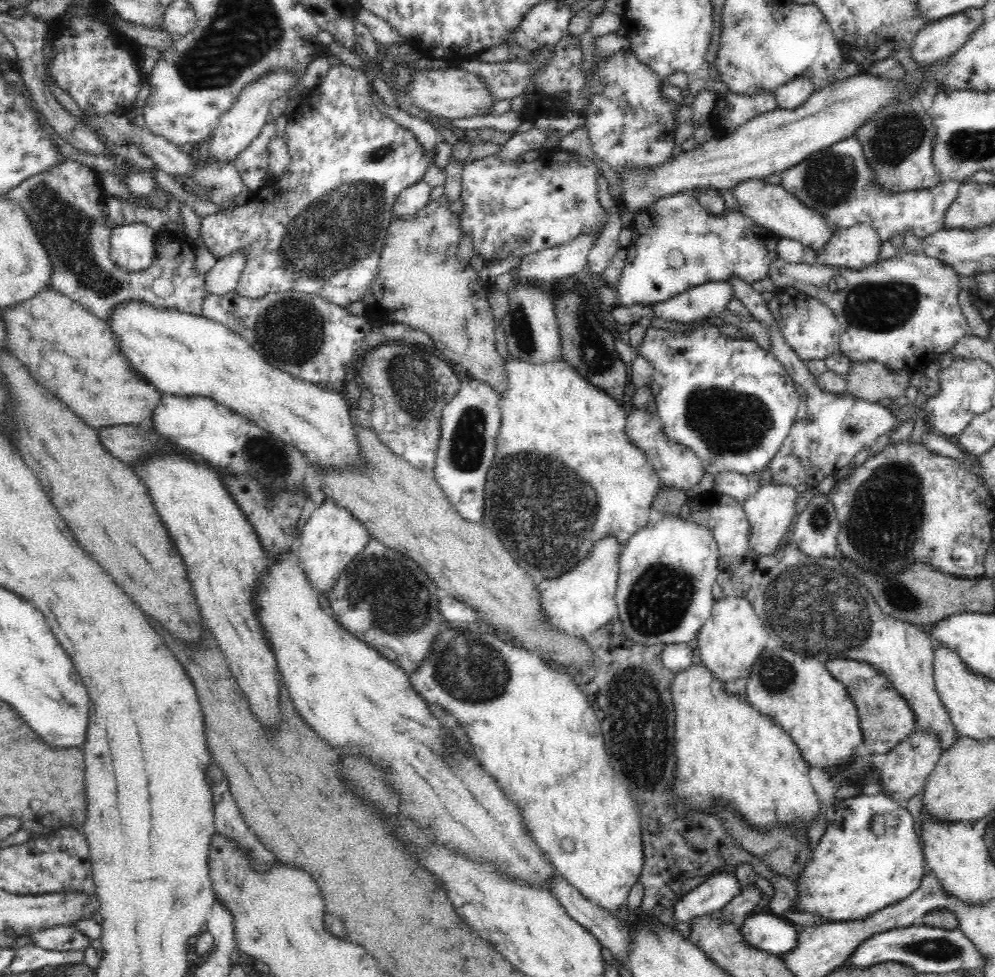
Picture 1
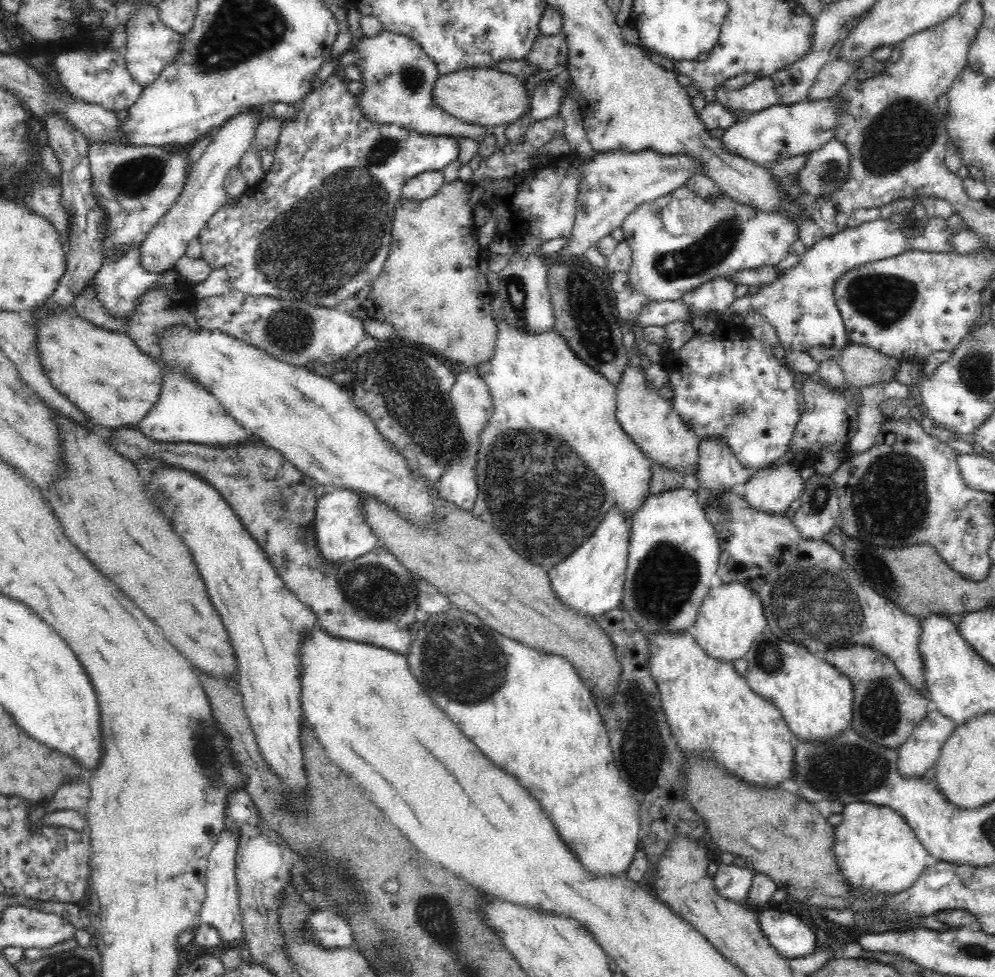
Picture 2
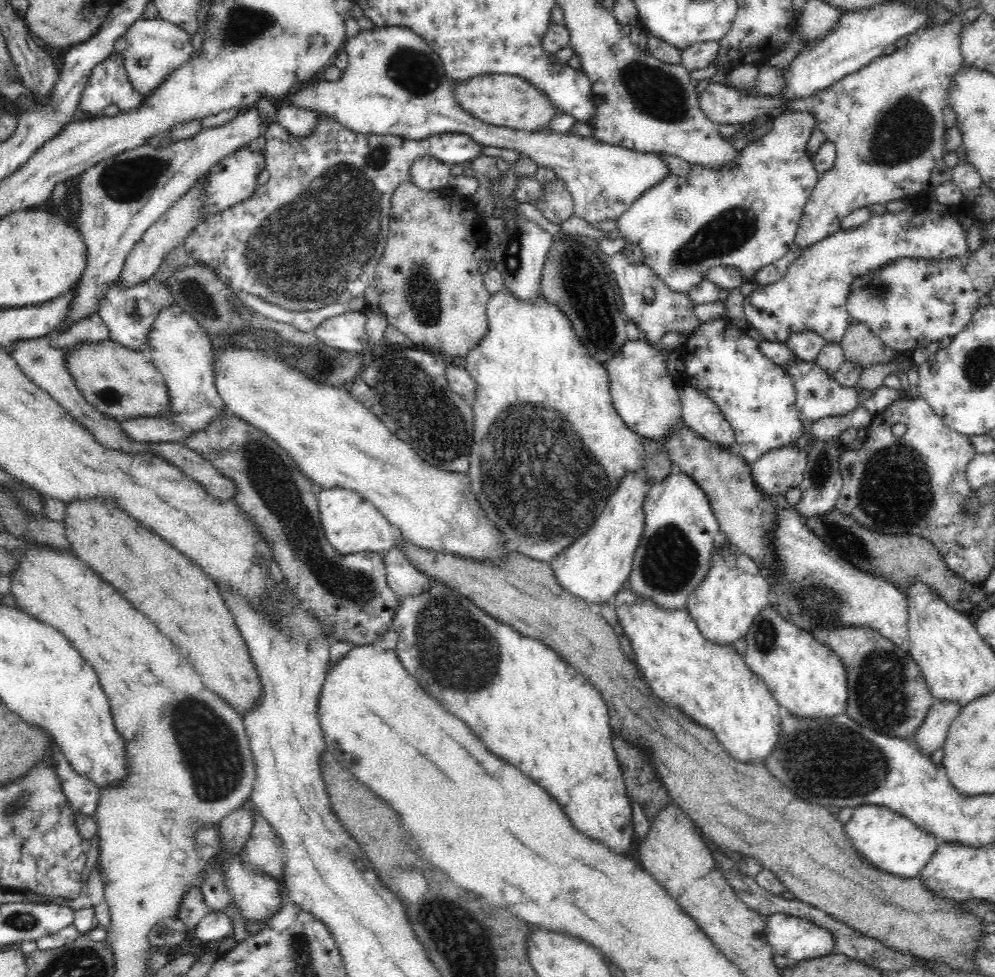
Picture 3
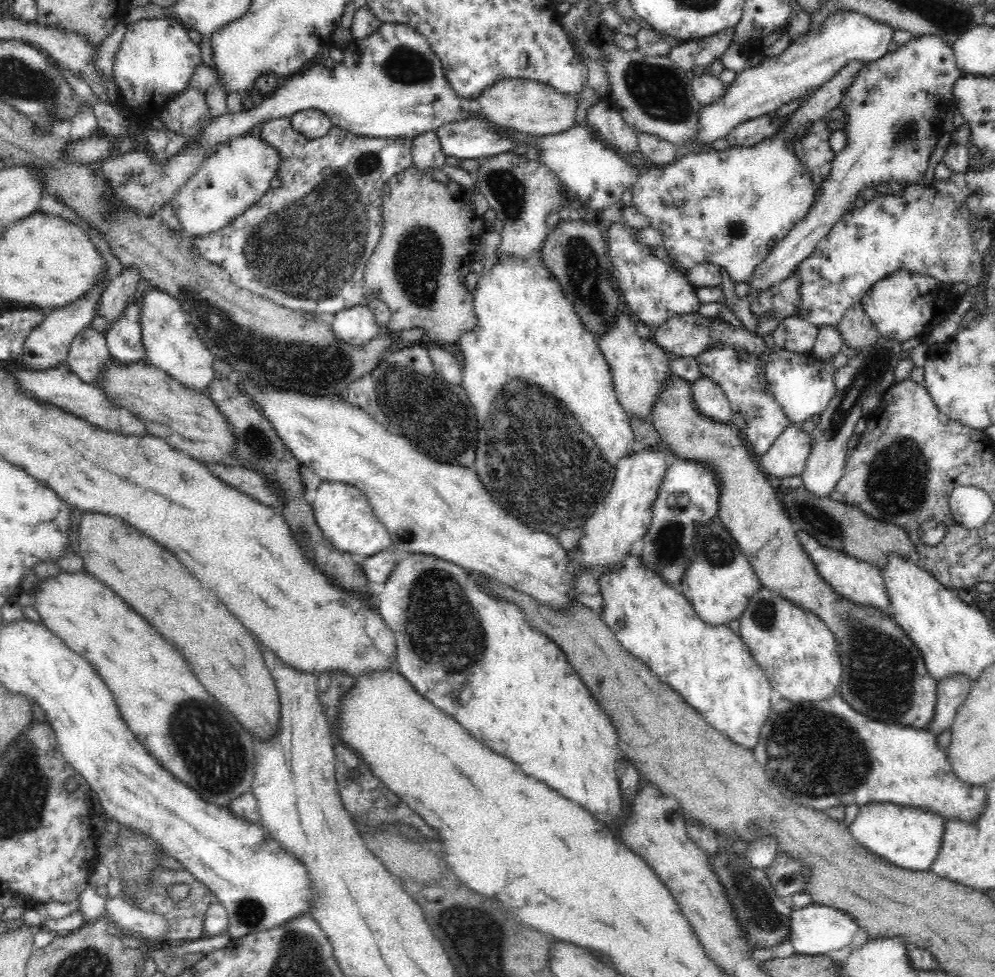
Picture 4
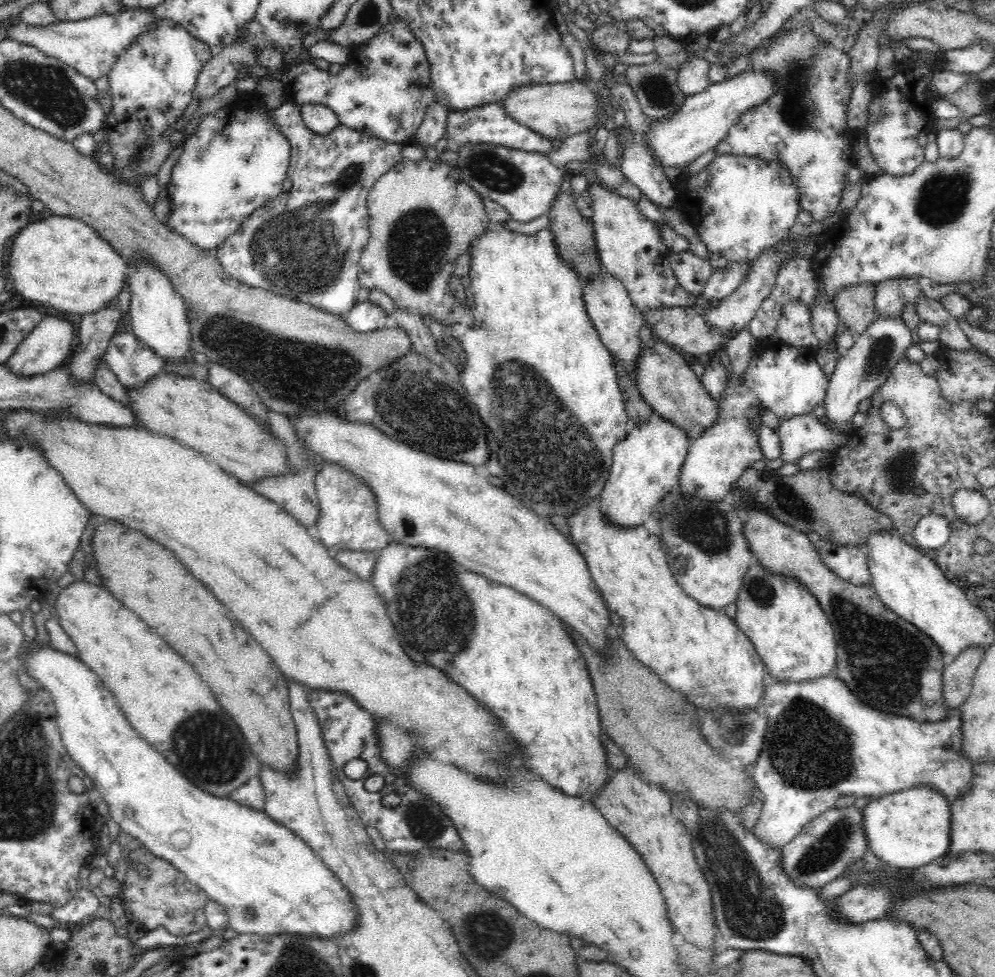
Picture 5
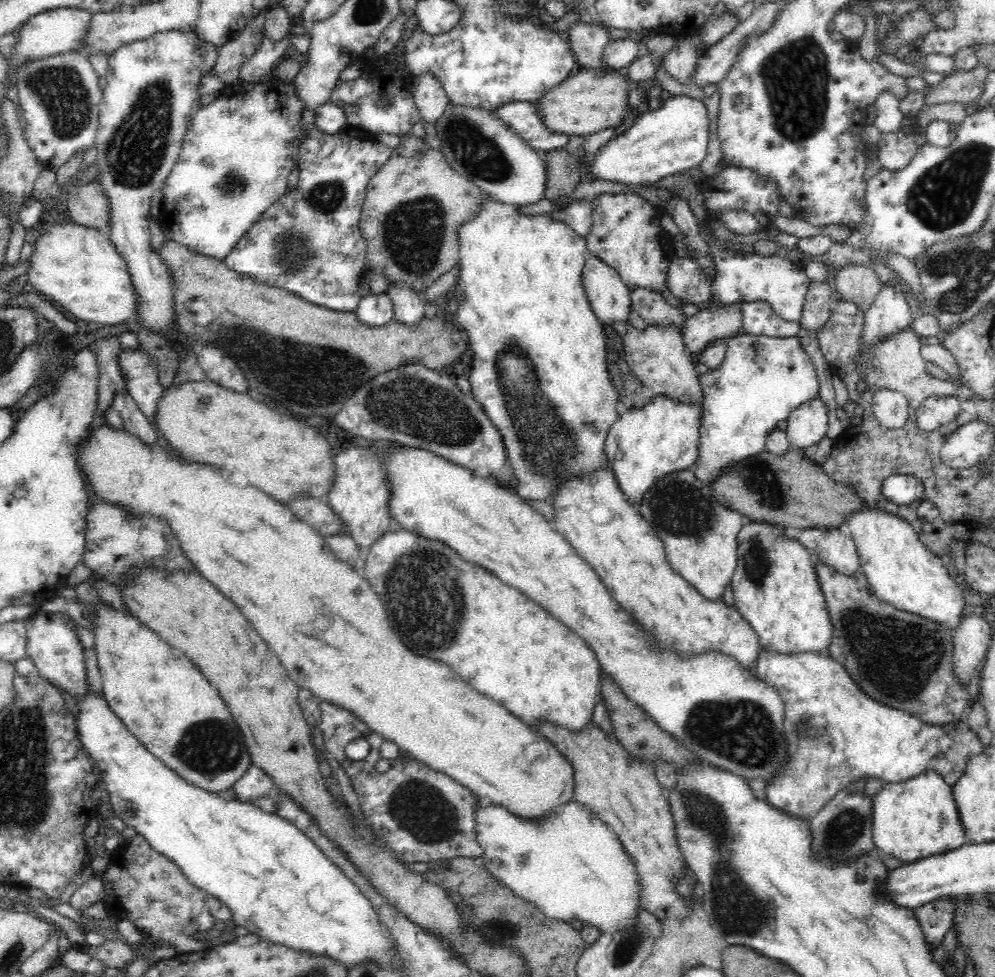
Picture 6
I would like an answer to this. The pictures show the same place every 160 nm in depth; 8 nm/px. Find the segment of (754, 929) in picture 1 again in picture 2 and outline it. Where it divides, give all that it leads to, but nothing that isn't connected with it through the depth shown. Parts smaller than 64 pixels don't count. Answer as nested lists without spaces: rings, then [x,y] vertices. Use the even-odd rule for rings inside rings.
[[[769,909],[756,915],[756,918],[762,935],[784,959],[810,954],[816,946],[814,931],[801,921],[798,914]]]

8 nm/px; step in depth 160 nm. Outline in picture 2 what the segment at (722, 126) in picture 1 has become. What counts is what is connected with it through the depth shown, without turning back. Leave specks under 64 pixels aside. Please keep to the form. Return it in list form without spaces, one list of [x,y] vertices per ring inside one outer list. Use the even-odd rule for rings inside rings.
[[[762,77],[743,86],[740,90],[724,90],[720,86],[716,98],[722,107],[734,113],[734,117],[739,117],[742,113],[748,116],[748,114],[770,108],[778,103],[774,82],[771,78]]]

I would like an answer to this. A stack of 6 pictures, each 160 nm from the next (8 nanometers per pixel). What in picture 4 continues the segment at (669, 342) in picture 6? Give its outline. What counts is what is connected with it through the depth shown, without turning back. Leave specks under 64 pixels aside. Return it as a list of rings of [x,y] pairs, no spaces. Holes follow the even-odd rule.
[[[674,375],[667,380],[663,391],[658,395],[650,419],[660,435],[661,446],[670,450],[678,459],[694,461],[694,463],[708,467],[714,473],[720,492],[717,518],[730,537],[736,541],[739,550],[749,561],[762,586],[772,592],[776,591],[780,597],[794,603],[798,609],[816,615],[832,632],[834,640],[837,642],[841,665],[844,668],[839,690],[844,701],[854,710],[858,710],[860,714],[866,714],[868,718],[874,719],[876,722],[926,729],[934,716],[937,682],[928,674],[920,651],[895,624],[892,617],[882,615],[880,611],[872,607],[856,605],[856,603],[842,599],[832,591],[832,587],[828,583],[822,581],[822,577],[816,573],[814,564],[810,562],[798,537],[795,536],[794,526],[784,511],[784,504],[779,492],[770,485],[769,479],[754,461],[755,456],[748,452],[748,448],[740,439],[739,432],[730,425],[710,421],[698,414],[692,405],[690,383]]]

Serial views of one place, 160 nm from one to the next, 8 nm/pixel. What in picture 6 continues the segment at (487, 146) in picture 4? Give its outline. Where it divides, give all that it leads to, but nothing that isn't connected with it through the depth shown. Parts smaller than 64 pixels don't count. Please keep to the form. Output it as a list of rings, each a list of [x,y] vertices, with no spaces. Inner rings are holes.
[[[528,101],[506,102],[494,108],[490,113],[498,117],[508,129],[512,129],[518,137],[526,141],[530,149],[542,156],[564,149],[568,135],[552,133],[542,119],[538,117],[534,103]]]

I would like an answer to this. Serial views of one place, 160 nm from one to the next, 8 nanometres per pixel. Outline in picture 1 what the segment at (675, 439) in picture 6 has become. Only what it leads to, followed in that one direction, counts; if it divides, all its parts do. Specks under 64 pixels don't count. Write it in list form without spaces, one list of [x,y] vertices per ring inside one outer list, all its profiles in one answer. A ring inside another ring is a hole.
[[[606,536],[594,545],[590,556],[574,570],[561,574],[558,578],[535,583],[536,590],[540,593],[540,611],[553,630],[584,641],[590,634],[611,622],[610,619],[617,613],[615,590],[621,552],[616,540],[614,536]]]

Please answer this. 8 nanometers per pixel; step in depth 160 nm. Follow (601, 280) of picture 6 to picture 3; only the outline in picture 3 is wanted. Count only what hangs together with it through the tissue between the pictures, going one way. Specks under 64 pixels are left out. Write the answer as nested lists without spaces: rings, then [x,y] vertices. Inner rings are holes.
[[[643,339],[636,342],[627,340],[605,368],[609,374],[614,408],[626,427],[630,427],[639,438],[664,445],[676,429],[681,429],[683,412],[678,391],[681,380],[668,373],[661,351]]]

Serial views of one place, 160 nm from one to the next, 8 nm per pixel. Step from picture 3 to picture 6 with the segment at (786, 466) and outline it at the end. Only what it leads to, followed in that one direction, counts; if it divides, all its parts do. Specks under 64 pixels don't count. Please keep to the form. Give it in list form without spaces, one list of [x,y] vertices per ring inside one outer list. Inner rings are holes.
[[[816,397],[793,410],[786,420],[786,436],[793,449],[823,444],[827,436],[829,418],[826,405]]]

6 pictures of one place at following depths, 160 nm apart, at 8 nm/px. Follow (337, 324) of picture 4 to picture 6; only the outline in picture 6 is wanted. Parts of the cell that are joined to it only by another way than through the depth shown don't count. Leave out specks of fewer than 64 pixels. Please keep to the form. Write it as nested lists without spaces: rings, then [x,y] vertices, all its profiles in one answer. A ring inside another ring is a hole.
[[[370,294],[362,297],[354,312],[360,323],[370,327],[381,327],[393,319],[392,303],[388,296]]]

